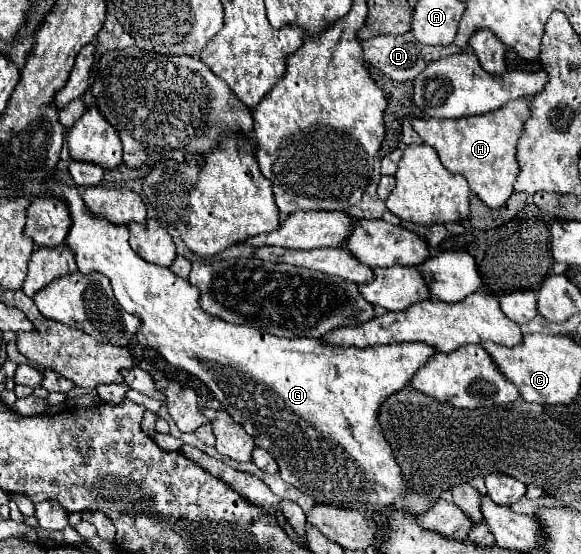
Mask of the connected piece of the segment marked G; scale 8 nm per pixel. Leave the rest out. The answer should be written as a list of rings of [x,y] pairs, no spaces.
[[[26,182],[26,188],[34,196],[52,194],[68,202],[72,228],[66,236],[66,244],[76,254],[76,264],[80,272],[104,272],[110,278],[116,300],[120,306],[140,318],[140,328],[136,340],[144,348],[154,348],[160,352],[168,364],[182,368],[196,378],[200,378],[212,394],[222,402],[222,408],[238,422],[252,438],[254,444],[268,450],[276,464],[280,478],[300,492],[312,496],[318,504],[352,508],[366,514],[382,514],[398,498],[406,498],[412,486],[398,466],[390,442],[384,438],[382,424],[378,424],[378,412],[382,404],[394,392],[408,386],[412,372],[432,356],[432,346],[420,342],[402,342],[388,346],[328,346],[318,338],[278,338],[256,328],[242,324],[228,324],[200,308],[196,304],[196,288],[184,278],[178,278],[170,268],[154,266],[142,260],[128,244],[128,228],[108,224],[92,216],[84,208],[84,200],[72,186],[54,184],[52,190],[44,188],[44,182]]]

